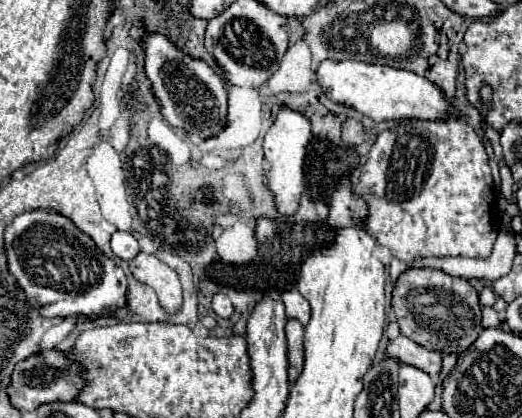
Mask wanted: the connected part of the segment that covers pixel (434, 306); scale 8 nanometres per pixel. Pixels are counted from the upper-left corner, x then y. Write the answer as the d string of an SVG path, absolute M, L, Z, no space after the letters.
M406 270L394 286L392 310L400 324L402 336L440 354L460 356L476 342L478 334L482 332L482 314L476 290L466 280L448 276L440 270Z

